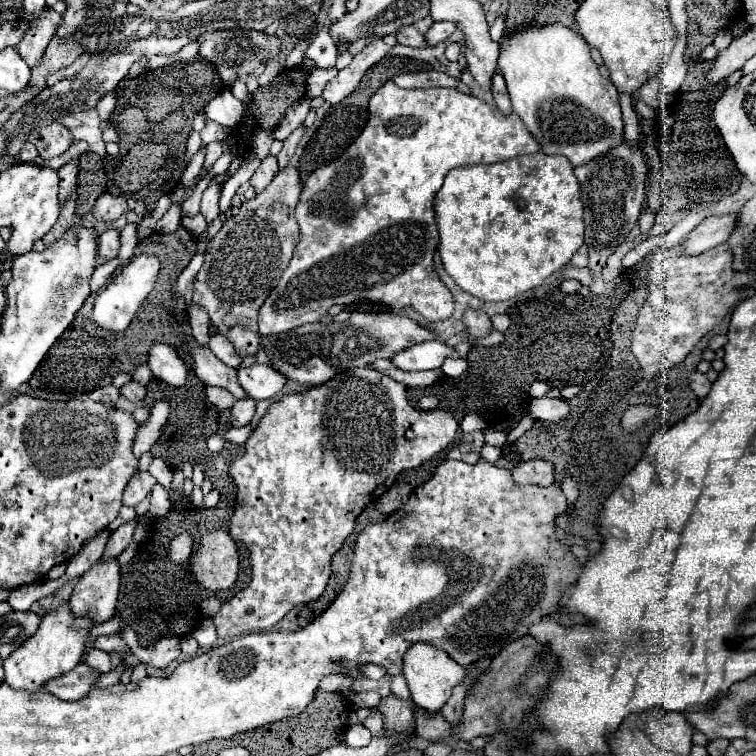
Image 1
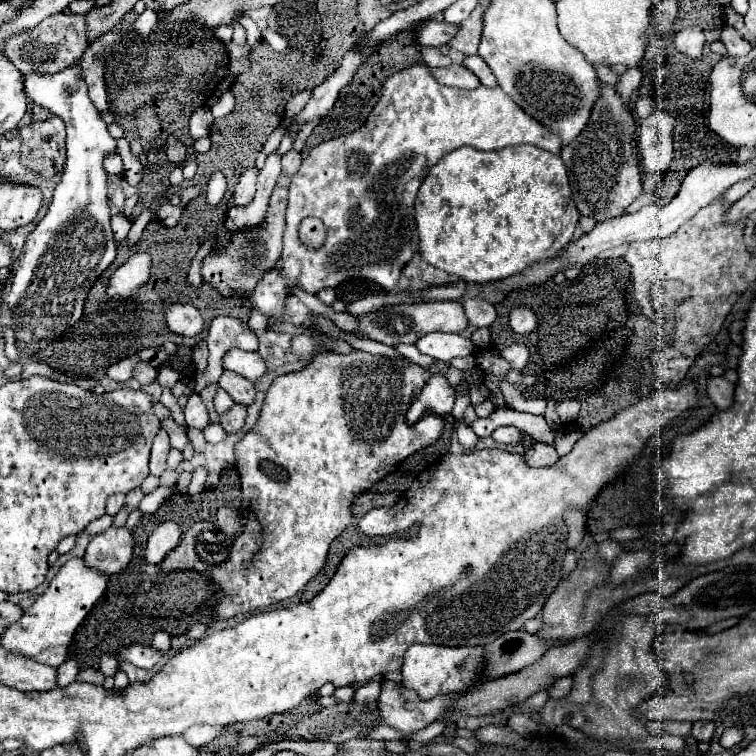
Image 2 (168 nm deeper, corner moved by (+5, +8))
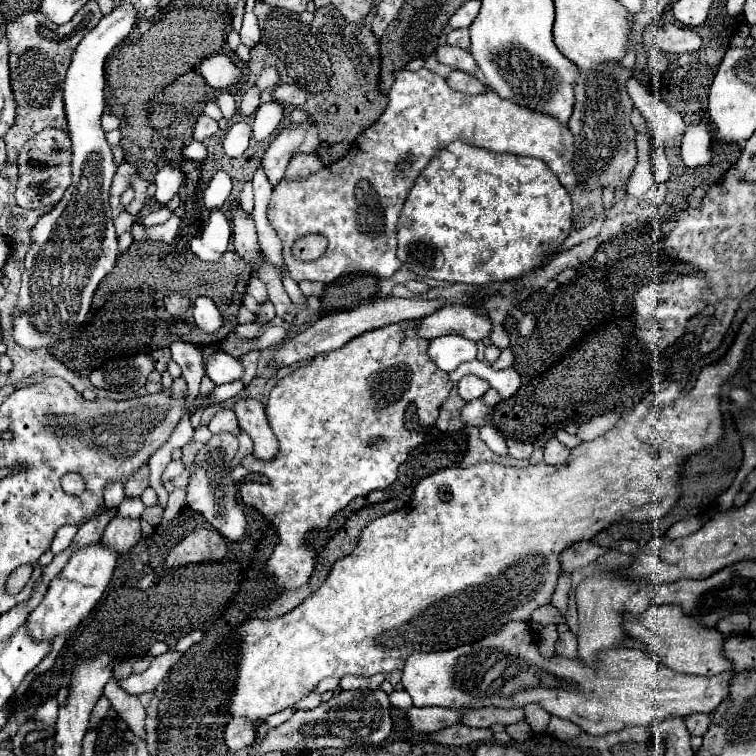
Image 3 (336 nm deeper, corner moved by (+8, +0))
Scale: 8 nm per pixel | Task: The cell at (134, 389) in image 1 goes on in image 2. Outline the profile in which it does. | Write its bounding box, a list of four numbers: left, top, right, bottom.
[134,361,158,385]

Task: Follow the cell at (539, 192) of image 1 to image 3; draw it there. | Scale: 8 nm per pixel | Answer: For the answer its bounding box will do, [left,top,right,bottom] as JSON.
[397,141,573,285]

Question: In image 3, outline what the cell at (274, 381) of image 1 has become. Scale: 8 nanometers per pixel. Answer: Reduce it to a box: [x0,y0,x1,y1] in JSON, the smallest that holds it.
[207,351,243,385]

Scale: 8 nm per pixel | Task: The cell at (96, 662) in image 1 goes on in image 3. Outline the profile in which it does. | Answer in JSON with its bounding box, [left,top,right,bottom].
[103,679,147,739]

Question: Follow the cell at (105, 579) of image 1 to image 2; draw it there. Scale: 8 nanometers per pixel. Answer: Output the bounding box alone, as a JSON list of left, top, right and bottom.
[86,527,134,575]

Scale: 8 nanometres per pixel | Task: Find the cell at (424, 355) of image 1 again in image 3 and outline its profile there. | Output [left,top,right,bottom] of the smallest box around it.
[427,335,477,373]

